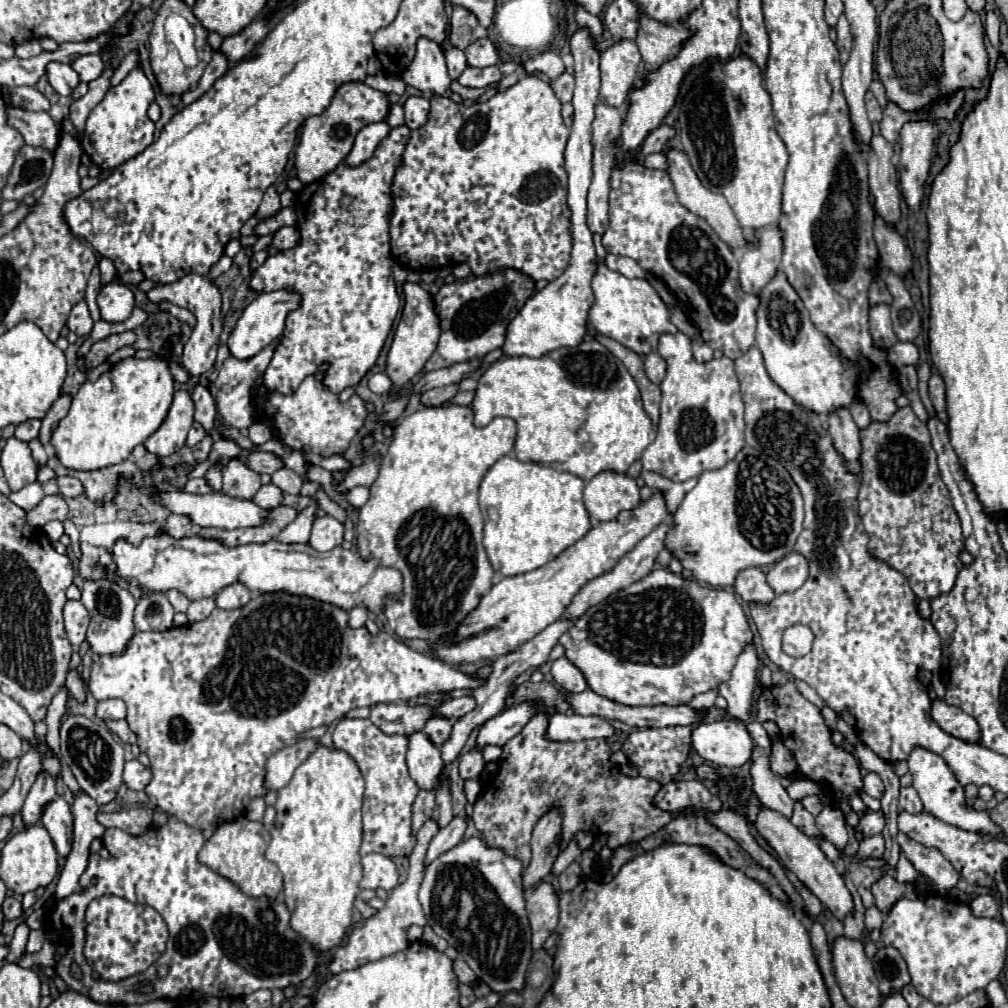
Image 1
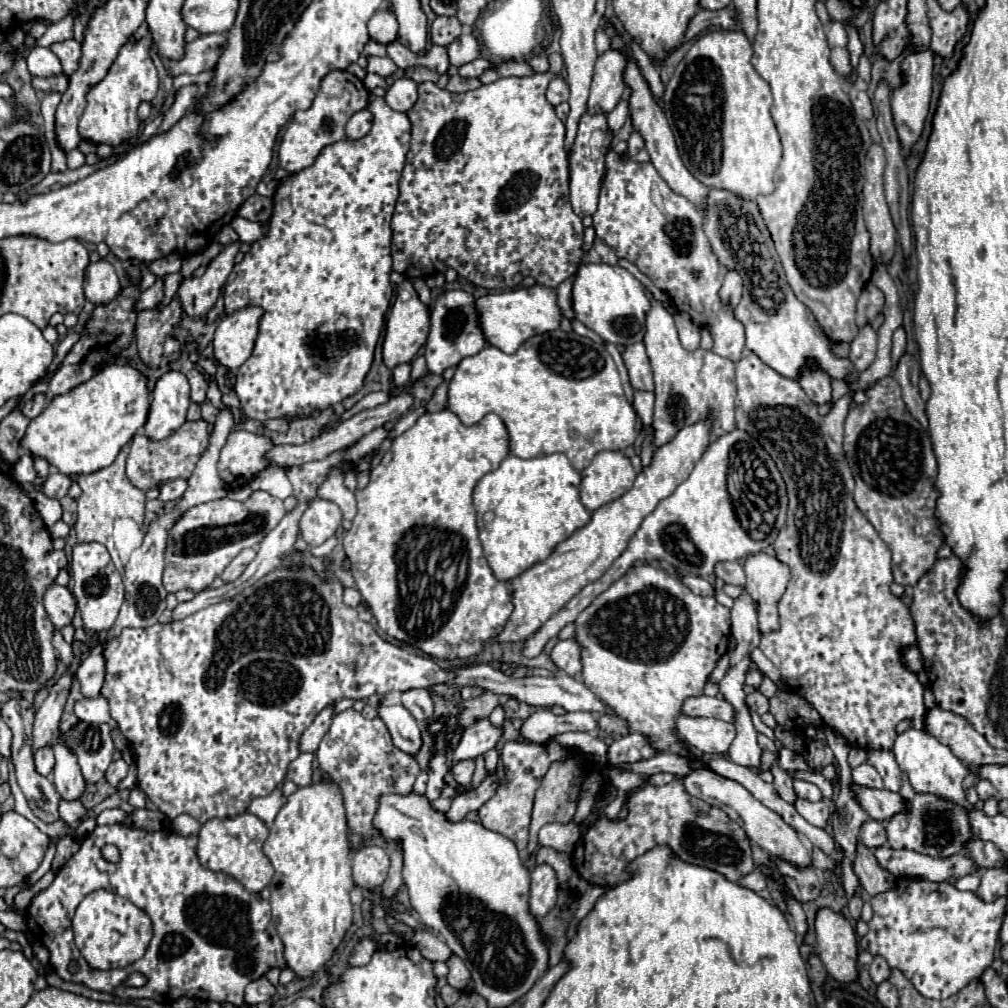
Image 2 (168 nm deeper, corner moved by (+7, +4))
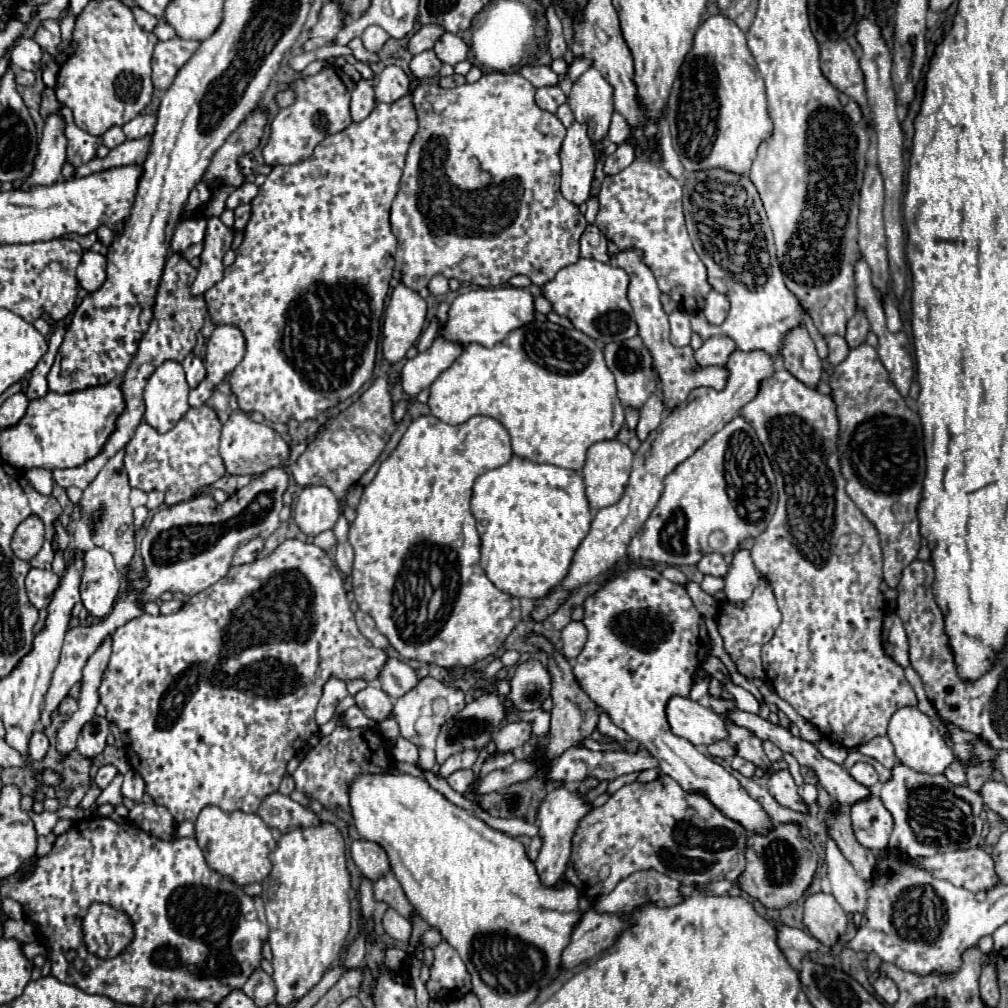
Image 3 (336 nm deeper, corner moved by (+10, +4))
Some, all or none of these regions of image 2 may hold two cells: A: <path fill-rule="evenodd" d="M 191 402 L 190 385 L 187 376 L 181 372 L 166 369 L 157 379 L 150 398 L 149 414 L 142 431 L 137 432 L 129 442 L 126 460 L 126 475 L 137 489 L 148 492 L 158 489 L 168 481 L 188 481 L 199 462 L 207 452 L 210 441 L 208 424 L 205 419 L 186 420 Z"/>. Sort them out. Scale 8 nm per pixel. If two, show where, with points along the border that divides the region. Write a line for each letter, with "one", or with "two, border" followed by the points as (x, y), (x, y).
A: two, border (185, 419), (173, 432), (158, 440), (147, 436), (142, 430)

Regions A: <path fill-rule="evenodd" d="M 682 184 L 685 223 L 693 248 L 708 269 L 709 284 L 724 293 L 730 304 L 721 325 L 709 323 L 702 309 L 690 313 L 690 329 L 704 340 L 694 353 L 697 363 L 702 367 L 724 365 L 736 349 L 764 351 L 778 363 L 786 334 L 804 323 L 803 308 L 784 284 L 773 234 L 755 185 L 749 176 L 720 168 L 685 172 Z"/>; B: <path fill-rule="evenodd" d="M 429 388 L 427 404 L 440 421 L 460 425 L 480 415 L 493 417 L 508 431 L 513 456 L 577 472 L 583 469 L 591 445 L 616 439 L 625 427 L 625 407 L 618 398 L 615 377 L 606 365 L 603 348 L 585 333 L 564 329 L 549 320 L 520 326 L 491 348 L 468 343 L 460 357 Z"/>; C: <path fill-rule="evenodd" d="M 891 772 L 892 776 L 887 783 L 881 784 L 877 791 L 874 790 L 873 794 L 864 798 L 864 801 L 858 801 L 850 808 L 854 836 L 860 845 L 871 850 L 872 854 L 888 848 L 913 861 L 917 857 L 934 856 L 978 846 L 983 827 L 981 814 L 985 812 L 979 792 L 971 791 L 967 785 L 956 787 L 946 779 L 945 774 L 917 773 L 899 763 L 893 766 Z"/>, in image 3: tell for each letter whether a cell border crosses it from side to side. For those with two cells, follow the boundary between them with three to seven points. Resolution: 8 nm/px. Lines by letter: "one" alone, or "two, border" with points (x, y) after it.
A: two, border (704, 340), (717, 334), (727, 335), (737, 348)
B: one
C: two, border (877, 790), (879, 799), (892, 818), (892, 827), (889, 832), (887, 847)

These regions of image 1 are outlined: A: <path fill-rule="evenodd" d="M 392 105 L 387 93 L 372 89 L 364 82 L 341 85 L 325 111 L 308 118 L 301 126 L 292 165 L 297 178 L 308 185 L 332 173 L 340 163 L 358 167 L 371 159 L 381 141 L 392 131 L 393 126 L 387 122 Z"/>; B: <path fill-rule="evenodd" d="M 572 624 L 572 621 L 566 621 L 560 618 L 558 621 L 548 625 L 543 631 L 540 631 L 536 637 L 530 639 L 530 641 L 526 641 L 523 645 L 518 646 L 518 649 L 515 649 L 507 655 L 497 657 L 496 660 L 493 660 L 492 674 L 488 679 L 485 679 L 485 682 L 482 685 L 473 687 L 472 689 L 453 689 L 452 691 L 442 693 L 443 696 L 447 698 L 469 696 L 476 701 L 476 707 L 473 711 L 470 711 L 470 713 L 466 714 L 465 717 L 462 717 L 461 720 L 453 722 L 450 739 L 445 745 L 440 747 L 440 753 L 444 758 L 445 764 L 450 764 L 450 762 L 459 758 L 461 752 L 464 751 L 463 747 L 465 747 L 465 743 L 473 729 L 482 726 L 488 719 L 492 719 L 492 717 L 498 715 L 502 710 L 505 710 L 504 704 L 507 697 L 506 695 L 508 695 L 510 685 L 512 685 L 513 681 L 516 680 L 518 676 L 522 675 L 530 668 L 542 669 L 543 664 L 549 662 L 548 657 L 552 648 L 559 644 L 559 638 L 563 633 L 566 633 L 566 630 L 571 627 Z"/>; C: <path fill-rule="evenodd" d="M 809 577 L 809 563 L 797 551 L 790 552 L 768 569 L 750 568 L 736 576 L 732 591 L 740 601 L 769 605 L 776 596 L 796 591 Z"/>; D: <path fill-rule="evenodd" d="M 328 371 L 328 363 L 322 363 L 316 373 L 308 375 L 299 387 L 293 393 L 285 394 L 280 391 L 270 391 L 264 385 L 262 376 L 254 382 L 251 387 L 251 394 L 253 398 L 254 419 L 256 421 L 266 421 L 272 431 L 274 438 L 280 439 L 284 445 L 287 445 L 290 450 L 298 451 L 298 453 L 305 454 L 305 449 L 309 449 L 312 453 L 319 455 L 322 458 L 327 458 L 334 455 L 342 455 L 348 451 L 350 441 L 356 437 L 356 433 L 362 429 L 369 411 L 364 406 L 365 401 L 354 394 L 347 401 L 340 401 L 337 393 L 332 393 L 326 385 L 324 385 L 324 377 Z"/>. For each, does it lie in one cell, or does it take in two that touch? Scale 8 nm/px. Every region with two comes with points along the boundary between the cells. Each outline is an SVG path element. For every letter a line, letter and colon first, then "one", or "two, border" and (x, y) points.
A: two, border (386, 121), (381, 120), (367, 124), (355, 136), (354, 142), (343, 162)
B: one
C: two, border (766, 569), (766, 580), (777, 595)
D: one

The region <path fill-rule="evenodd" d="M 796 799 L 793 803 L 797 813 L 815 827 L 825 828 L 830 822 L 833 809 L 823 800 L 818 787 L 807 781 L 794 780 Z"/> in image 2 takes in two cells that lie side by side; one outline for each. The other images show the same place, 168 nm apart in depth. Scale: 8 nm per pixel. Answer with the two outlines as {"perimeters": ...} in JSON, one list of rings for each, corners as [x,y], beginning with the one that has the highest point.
{"perimeters":[[[[794,780],[794,790],[796,797],[800,797],[801,799],[814,802],[822,801],[824,799],[818,787],[807,781]]],[[[796,797],[793,803],[797,813],[815,827],[825,828],[830,822],[833,809],[825,801],[809,801]]]]}

